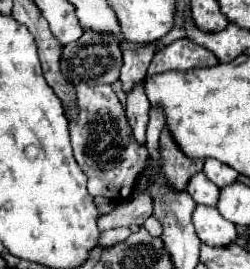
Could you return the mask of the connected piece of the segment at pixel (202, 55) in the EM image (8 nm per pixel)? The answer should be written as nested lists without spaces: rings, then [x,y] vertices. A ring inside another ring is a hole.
[[[180,38],[156,50],[152,64],[146,72],[146,78],[152,78],[154,74],[162,74],[168,70],[186,72],[186,70],[194,70],[202,66],[216,66],[216,64],[218,64],[218,58],[210,50],[194,44],[188,38]]]

